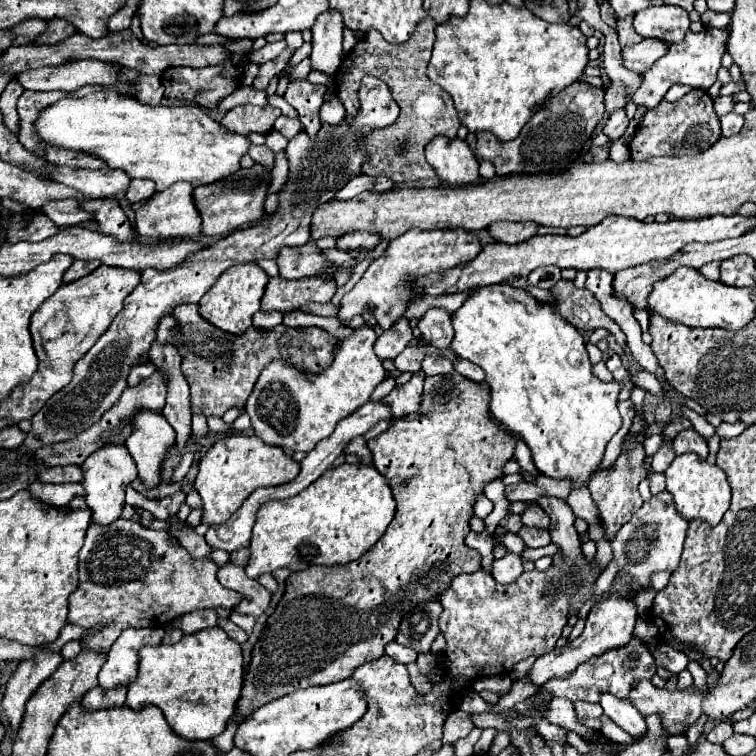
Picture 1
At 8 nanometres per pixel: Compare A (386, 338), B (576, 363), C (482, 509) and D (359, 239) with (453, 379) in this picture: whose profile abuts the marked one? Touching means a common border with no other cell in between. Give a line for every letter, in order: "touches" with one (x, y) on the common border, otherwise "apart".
A: apart
B: touches (489, 399)
C: touches (474, 502)
D: apart

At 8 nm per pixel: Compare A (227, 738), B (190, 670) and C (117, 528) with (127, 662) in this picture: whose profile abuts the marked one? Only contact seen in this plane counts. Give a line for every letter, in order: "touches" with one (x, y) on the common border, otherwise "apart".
A: apart
B: touches (139, 661)
C: touches (133, 627)

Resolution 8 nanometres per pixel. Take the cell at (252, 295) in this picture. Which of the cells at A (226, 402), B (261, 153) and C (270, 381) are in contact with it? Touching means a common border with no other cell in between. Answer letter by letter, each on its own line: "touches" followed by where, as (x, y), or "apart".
A: touches (217, 326)
B: apart
C: apart

